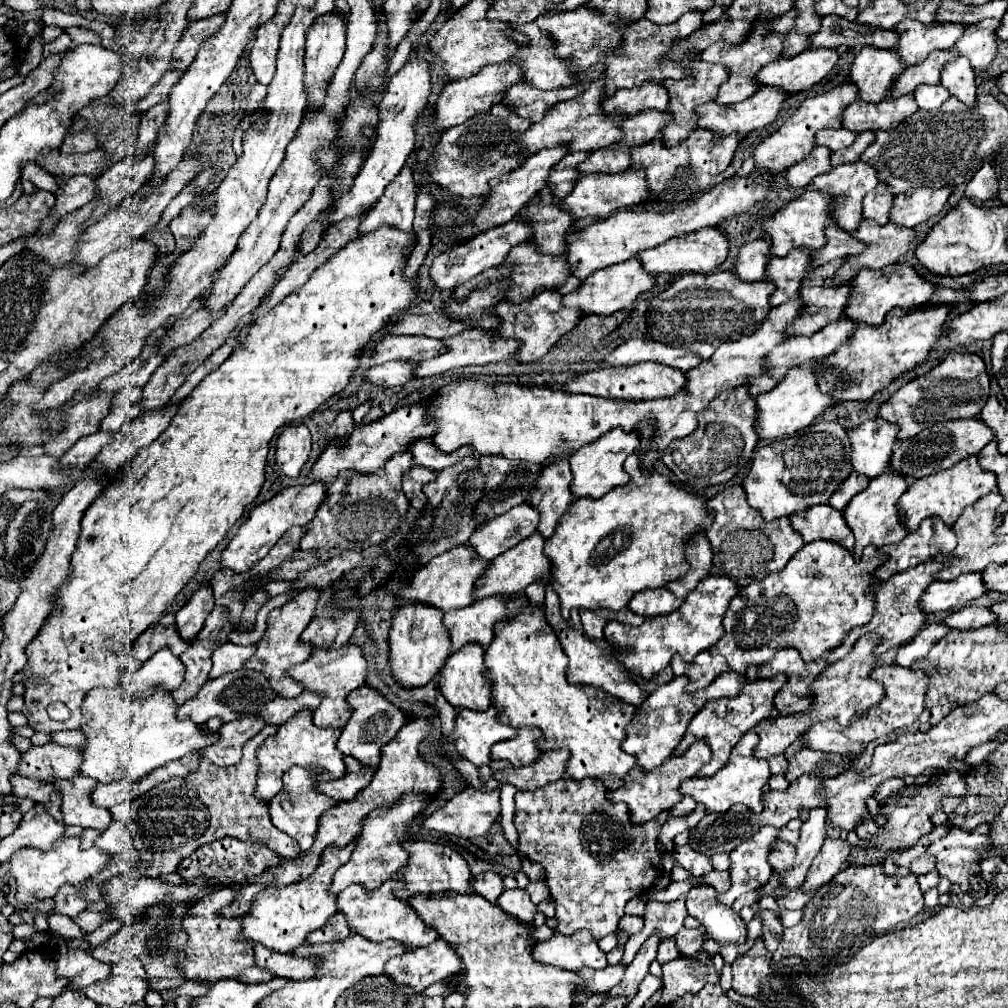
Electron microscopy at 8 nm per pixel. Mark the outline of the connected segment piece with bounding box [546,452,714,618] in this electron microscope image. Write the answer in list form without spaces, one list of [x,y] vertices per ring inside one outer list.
[[[632,452],[624,462],[626,472],[630,474],[630,484],[618,486],[602,498],[578,498],[570,512],[560,520],[552,538],[546,540],[546,556],[554,560],[554,572],[550,578],[556,594],[560,596],[564,618],[570,616],[572,608],[602,606],[608,610],[624,610],[636,592],[646,588],[662,588],[666,582],[682,578],[690,570],[686,560],[688,542],[694,534],[704,534],[714,522],[714,516],[708,510],[708,498],[678,488],[664,474],[650,474],[642,468],[638,458],[640,454]]]

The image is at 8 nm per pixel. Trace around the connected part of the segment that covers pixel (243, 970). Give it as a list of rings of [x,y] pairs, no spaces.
[[[226,886],[218,892],[210,892],[204,898],[200,898],[190,908],[190,916],[182,920],[182,928],[188,934],[188,944],[186,944],[186,962],[180,964],[180,970],[188,980],[216,982],[220,978],[236,978],[246,984],[260,984],[260,982],[270,982],[274,978],[272,972],[266,972],[266,968],[254,964],[254,942],[238,940],[242,932],[242,918],[220,916],[220,910],[230,906],[236,894],[238,888],[234,886],[232,888]]]

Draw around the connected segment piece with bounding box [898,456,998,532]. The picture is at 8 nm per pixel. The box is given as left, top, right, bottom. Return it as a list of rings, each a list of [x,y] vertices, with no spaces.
[[[968,456],[966,460],[960,460],[958,464],[954,464],[948,470],[914,480],[910,484],[910,488],[900,496],[898,508],[902,512],[906,528],[910,532],[914,532],[918,528],[918,524],[928,516],[938,516],[944,520],[944,524],[952,526],[960,518],[960,514],[964,512],[966,506],[972,506],[976,500],[980,500],[982,496],[986,496],[990,492],[998,492],[996,474],[990,470],[982,470],[978,456]]]

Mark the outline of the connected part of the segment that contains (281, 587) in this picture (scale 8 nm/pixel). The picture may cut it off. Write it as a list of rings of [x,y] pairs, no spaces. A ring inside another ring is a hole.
[[[274,581],[269,582],[264,586],[264,590],[267,591],[270,597],[275,597],[277,595],[280,595],[282,593],[286,593],[290,590],[290,587],[292,586],[293,582],[290,581]]]

